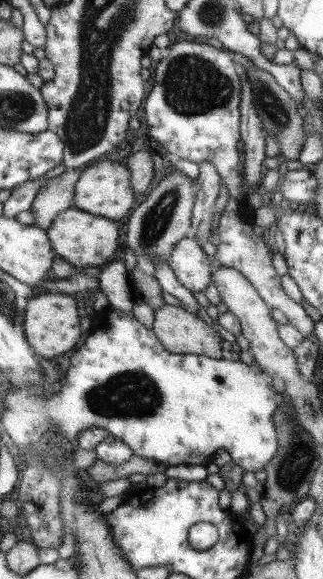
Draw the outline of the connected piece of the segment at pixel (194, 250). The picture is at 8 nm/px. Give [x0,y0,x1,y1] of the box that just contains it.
[168,237,212,293]

